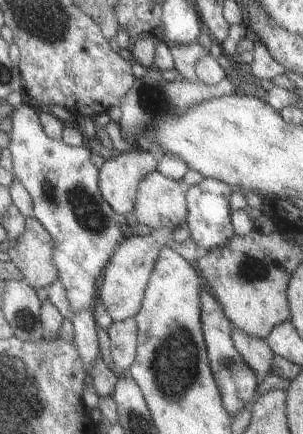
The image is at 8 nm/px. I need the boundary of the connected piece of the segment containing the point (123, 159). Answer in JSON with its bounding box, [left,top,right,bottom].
[97,152,158,218]

